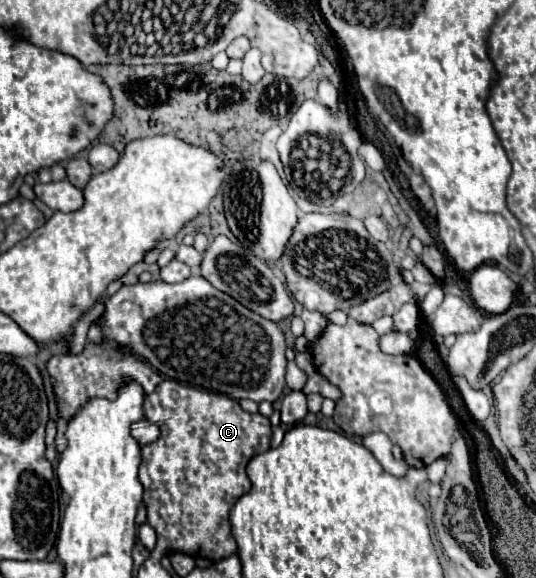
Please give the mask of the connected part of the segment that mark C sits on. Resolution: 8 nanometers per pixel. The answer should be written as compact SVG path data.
M162 380L152 394L144 400L146 420L160 428L156 442L142 448L140 482L144 486L144 506L150 514L150 526L158 528L156 550L162 556L172 552L190 554L192 558L206 558L220 562L238 552L236 540L230 532L228 514L236 500L250 490L250 480L246 476L246 464L254 454L266 452L270 448L270 418L262 414L244 412L238 400L226 394L214 394L206 390L196 390L184 386L176 380Z

